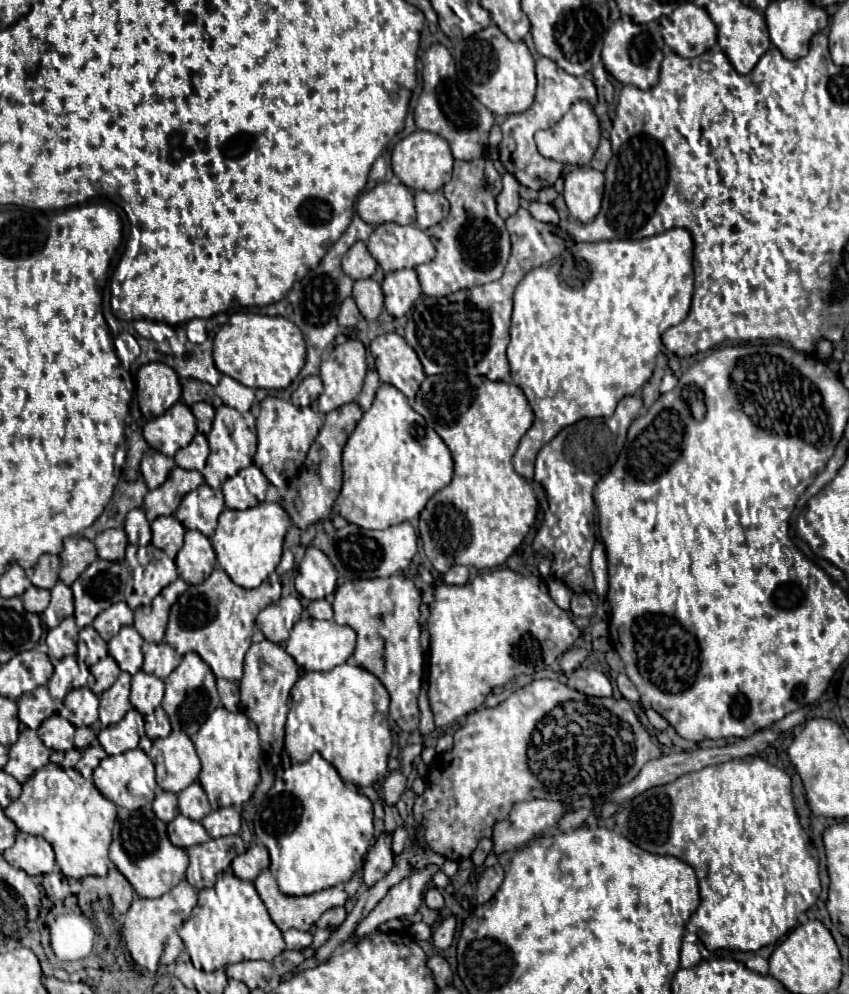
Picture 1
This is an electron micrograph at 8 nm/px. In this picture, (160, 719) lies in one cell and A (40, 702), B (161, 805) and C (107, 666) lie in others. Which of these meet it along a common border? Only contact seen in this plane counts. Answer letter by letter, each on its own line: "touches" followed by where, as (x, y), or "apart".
A: apart
B: apart
C: apart

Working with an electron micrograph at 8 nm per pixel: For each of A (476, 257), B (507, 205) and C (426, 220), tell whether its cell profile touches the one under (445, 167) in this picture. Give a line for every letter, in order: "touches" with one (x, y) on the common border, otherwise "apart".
A: touches (451, 175)
B: apart
C: touches (427, 190)

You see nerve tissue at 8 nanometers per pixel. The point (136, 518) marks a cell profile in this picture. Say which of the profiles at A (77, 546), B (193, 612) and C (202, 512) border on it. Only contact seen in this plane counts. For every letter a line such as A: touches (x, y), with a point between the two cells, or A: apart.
A: apart
B: apart
C: apart

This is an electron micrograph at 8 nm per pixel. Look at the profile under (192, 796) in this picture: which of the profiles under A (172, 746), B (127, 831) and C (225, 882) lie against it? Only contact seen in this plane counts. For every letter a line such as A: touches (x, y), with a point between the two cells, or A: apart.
A: touches (187, 786)
B: apart
C: apart

